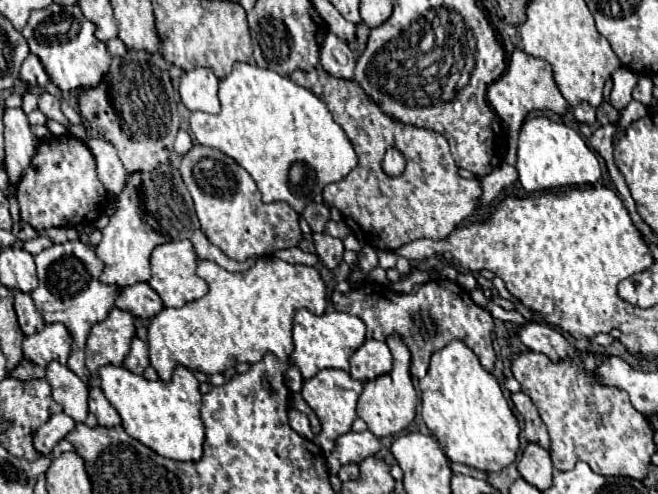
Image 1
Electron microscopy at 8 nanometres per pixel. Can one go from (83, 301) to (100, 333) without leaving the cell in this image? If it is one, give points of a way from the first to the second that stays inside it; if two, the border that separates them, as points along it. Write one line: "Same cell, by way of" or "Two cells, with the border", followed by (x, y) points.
Two cells, with the border (95, 382), (89, 369), (85, 366), (86, 341), (91, 328), (105, 320), (109, 312), (115, 307)

